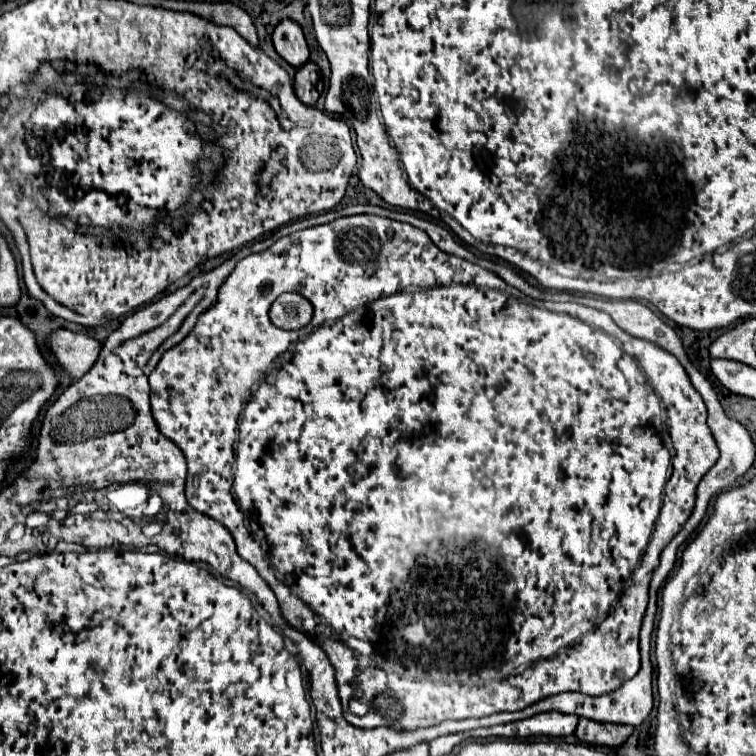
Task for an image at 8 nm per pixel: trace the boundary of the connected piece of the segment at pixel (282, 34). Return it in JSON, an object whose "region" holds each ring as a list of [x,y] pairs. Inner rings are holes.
{"region":[[[281,19],[273,31],[273,45],[277,53],[291,65],[299,67],[309,59],[309,47],[303,29],[293,19]]]}

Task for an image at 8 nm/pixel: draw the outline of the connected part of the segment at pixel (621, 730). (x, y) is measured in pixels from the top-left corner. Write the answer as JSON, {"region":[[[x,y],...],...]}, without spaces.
{"region":[[[581,717],[575,729],[575,735],[583,743],[617,747],[631,735],[631,731],[633,731],[631,725],[611,725],[611,723],[599,723],[599,721],[589,721],[587,717]]]}

